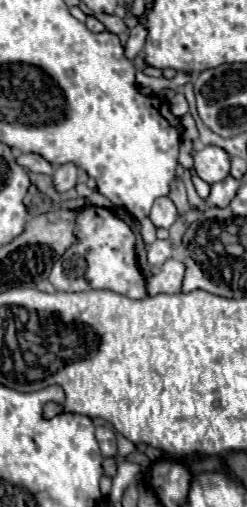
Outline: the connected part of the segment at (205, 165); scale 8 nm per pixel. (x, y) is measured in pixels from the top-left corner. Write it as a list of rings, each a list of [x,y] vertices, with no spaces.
[[[208,145],[194,153],[194,169],[200,179],[204,179],[206,183],[212,185],[212,183],[228,177],[230,157],[228,157],[228,153],[224,153],[224,149]]]

